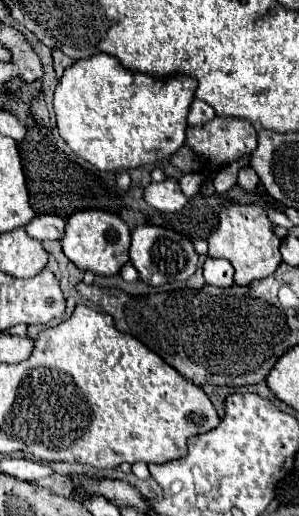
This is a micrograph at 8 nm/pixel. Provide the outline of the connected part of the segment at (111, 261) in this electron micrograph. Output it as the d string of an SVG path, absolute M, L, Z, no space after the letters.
M81 210L75 212L67 220L65 236L63 236L63 252L65 256L79 268L89 270L99 276L115 276L121 272L121 268L129 262L129 242L131 232L127 224L105 210Z

